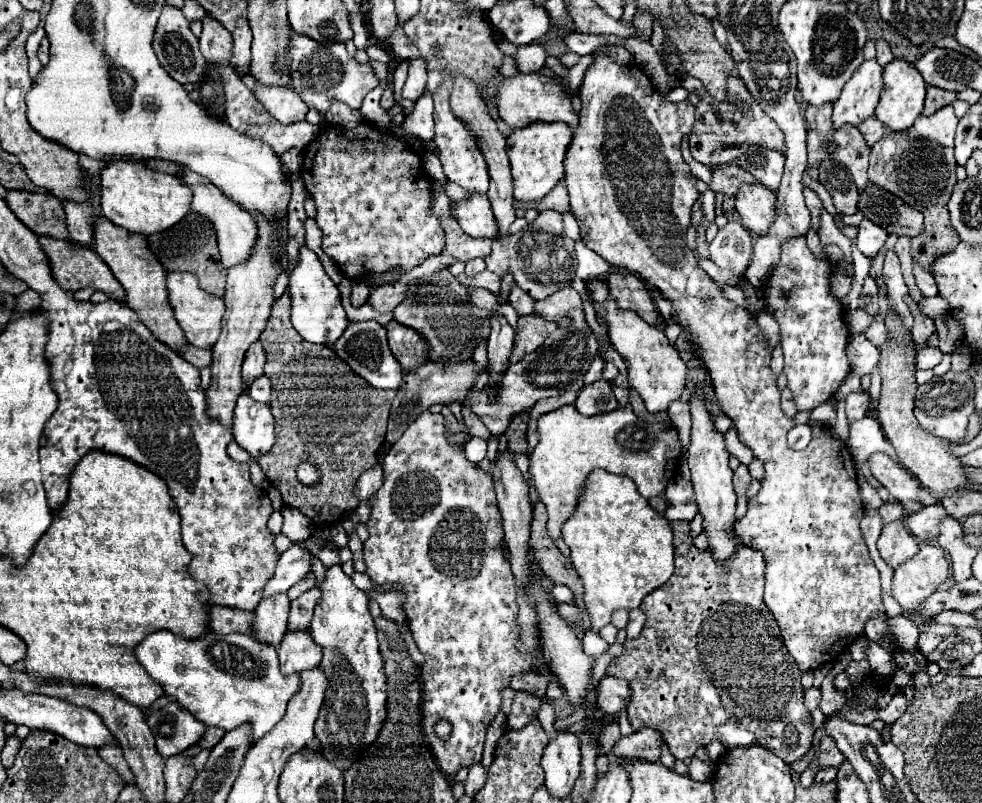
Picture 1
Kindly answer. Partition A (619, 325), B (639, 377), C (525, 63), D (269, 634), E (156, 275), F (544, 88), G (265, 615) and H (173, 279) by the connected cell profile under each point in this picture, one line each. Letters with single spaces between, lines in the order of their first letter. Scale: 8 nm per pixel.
A B
C
D G
E
F
H

